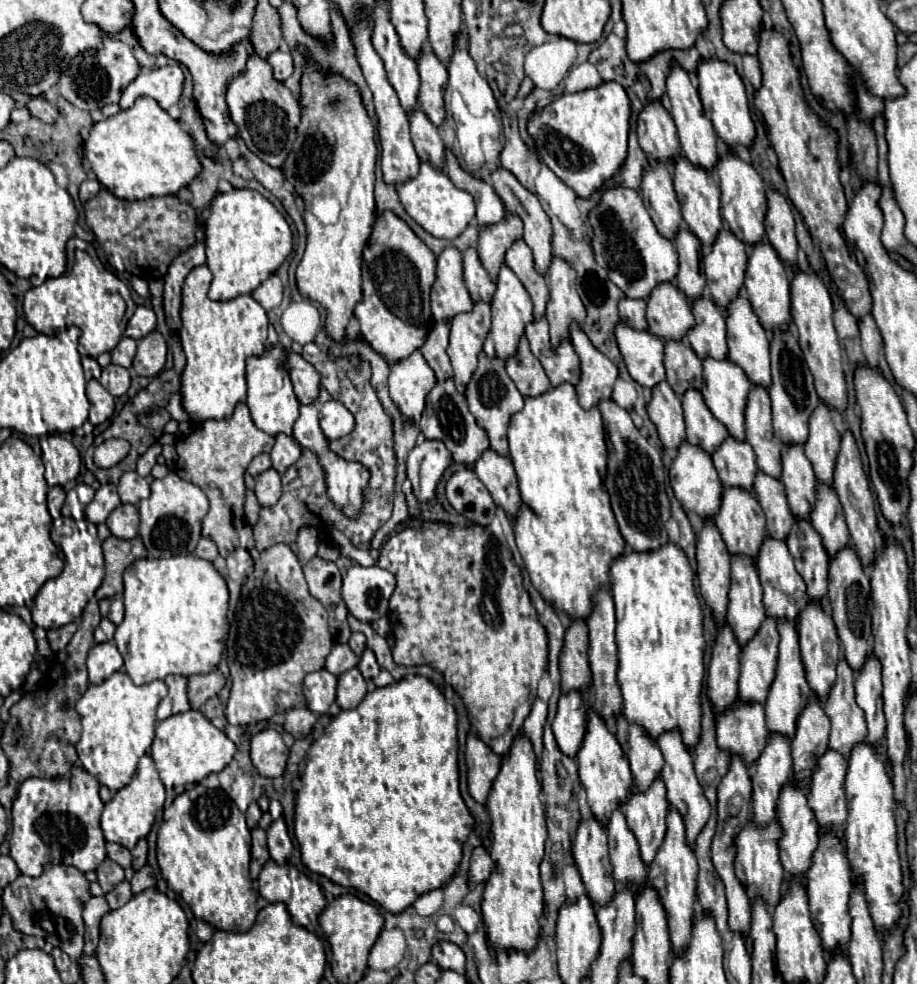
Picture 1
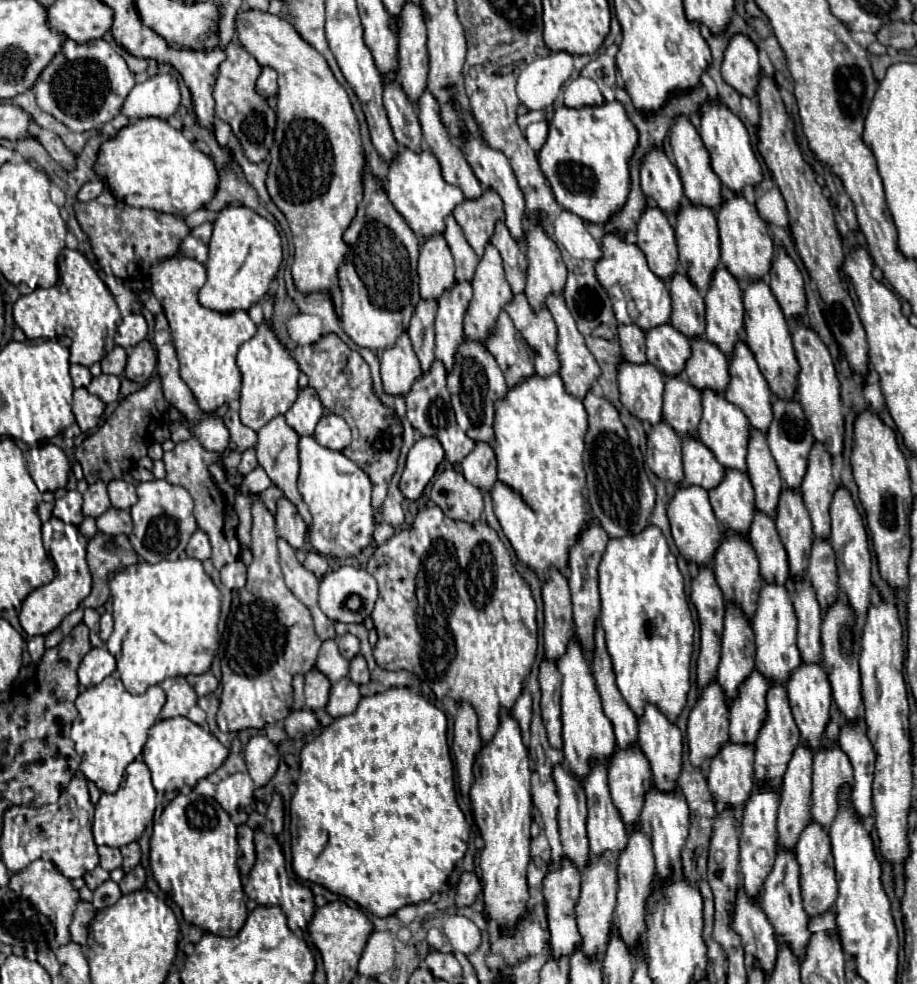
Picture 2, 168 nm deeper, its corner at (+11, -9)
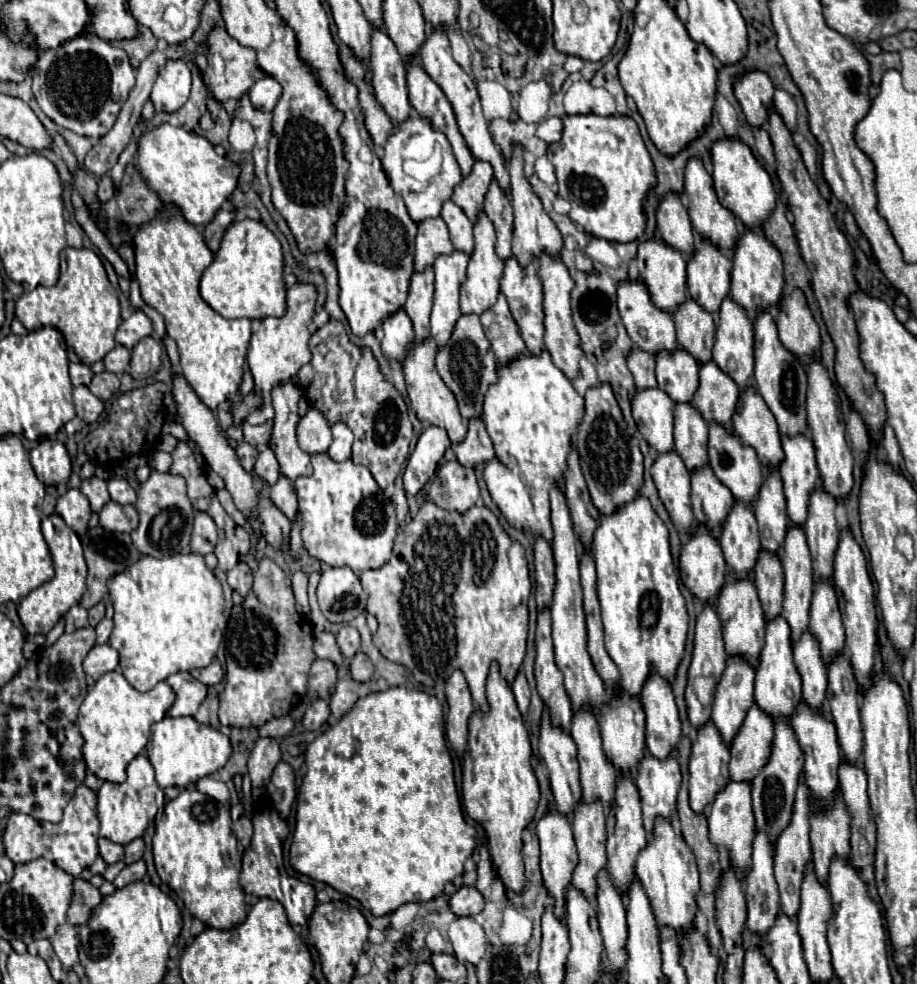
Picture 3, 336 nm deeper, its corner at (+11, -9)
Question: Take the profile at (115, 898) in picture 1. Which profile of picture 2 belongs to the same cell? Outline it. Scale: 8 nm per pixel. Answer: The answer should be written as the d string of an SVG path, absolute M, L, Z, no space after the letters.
M106 880L104 884L100 884L100 886L94 890L94 900L92 900L92 904L94 904L96 910L104 910L106 906L118 902L120 896L122 896L122 894L120 894L118 884L112 882L112 880Z

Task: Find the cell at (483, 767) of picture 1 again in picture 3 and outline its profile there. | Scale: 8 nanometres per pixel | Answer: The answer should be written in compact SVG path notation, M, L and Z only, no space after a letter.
M454 672L446 680L446 700L448 700L448 718L446 718L446 738L452 744L458 758L466 752L468 738L468 720L474 714L472 696L462 672Z

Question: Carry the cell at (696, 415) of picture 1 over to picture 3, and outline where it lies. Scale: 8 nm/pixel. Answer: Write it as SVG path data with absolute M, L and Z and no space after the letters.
M710 466L694 468L692 470L692 508L696 522L708 524L712 528L714 536L720 536L720 524L726 518L734 496L718 478L714 478L714 472Z

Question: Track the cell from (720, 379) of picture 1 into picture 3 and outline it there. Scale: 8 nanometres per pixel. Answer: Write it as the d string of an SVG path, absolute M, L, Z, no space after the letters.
M708 422L708 458L716 478L732 490L734 498L754 502L754 498L758 496L758 488L762 484L762 462L758 460L752 446L744 446L740 438L734 432L726 430L722 424Z

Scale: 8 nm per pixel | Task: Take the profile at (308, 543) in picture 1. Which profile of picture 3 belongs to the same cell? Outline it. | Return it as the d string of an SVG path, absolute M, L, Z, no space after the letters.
M280 476L280 480L270 488L270 500L274 502L274 506L278 506L278 510L282 510L282 514L286 514L286 518L292 522L298 514L298 500L296 500L296 492L294 492L294 482Z

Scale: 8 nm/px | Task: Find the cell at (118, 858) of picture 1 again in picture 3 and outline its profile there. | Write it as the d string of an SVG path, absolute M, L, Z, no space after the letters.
M100 838L98 840L98 846L100 846L100 856L104 858L104 862L110 866L110 864L116 864L118 860L124 858L124 848L116 842L110 842L106 838Z

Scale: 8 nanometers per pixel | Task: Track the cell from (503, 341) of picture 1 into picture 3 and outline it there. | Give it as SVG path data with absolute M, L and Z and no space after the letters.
M486 214L478 216L478 222L474 226L474 240L476 240L476 248L470 256L468 278L466 278L466 284L460 290L460 310L462 310L462 314L478 314L480 316L490 306L494 306L494 302L498 298L498 292L500 292L500 278L502 278L502 272L504 272L504 262L494 252L496 232L494 232L492 222L486 218Z

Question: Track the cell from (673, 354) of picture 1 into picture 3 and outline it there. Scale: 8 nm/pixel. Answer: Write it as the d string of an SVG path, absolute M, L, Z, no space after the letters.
M676 402L674 404L674 450L682 456L688 470L708 464L706 444L708 444L708 424L702 418L702 414L690 402Z

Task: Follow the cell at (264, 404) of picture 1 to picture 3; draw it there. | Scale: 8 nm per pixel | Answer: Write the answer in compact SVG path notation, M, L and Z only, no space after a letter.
M294 284L286 292L286 312L280 318L264 318L262 326L256 334L252 334L250 346L248 346L248 366L250 374L254 378L254 390L262 390L262 410L254 410L250 418L246 418L248 424L262 424L274 418L274 408L270 402L270 394L274 386L280 386L282 382L290 382L298 374L298 370L310 362L312 354L308 350L308 324L312 322L316 304L316 290L310 284Z

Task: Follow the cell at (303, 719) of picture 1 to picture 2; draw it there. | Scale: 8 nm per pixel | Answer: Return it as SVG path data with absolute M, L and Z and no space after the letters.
M312 710L292 712L284 720L284 728L286 728L286 732L288 732L290 738L304 738L316 726L318 726L318 718L316 718L316 712L312 712Z

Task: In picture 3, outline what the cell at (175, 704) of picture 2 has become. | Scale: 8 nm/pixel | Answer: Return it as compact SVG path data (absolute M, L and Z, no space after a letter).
M188 672L172 674L166 678L168 686L176 692L176 700L172 708L168 710L170 716L192 716L196 714L198 706L206 698L206 686L198 680L194 680Z

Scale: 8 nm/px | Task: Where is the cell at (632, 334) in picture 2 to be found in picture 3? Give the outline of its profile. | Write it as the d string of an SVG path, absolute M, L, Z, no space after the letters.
M632 348L628 354L628 370L634 376L636 388L654 388L656 386L656 376L654 376L654 356L646 354L644 350Z

